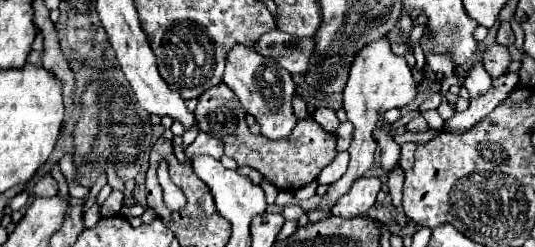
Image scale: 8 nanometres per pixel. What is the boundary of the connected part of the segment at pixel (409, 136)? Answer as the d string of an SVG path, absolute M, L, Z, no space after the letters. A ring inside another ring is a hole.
M427 130L427 132L405 132L405 134L399 134L395 136L394 140L397 144L403 144L403 142L427 142L431 138L435 138L435 134L439 134L437 130Z

